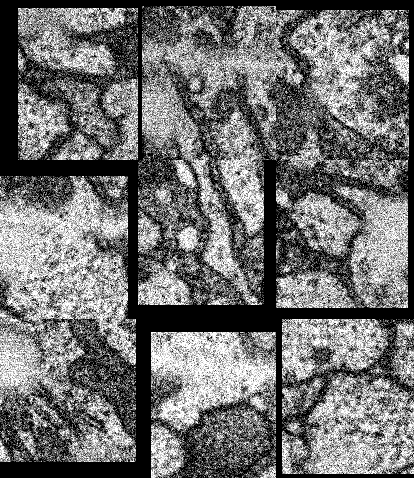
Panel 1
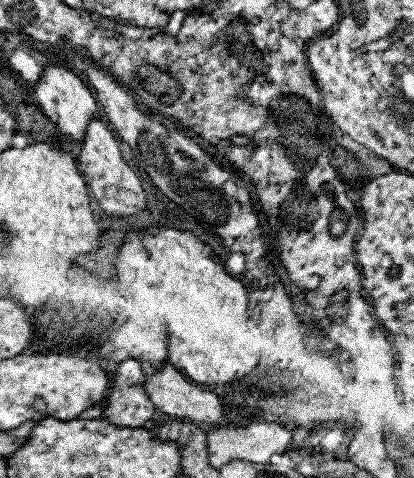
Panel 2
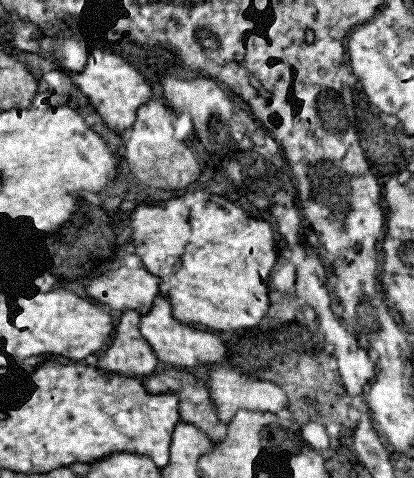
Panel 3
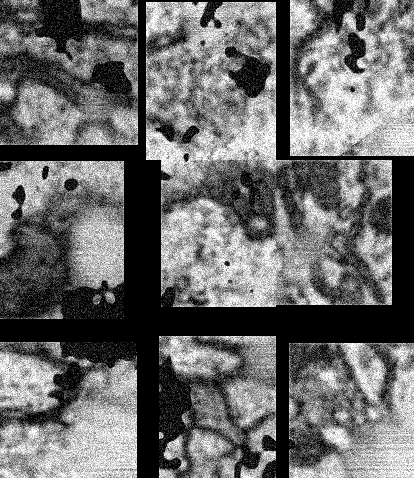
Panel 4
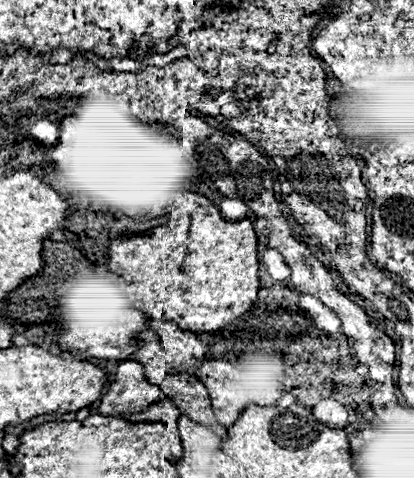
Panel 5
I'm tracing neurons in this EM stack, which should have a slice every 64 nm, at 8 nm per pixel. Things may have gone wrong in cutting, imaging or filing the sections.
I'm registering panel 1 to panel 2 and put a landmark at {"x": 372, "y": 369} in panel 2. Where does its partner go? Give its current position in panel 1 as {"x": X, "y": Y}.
{"x": 236, "y": 174}

